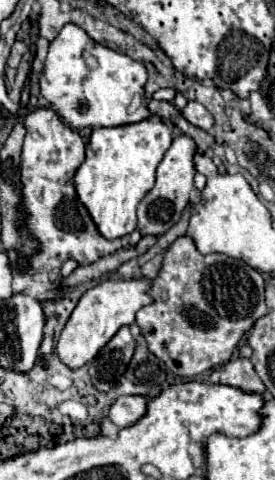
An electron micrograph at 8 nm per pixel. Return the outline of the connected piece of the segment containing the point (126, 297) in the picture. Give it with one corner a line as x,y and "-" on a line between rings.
136,277
136,279
106,279
94,289
86,291
82,299
78,301
76,309
72,311
58,343
56,343
56,353
60,361
70,367
82,367
88,361
94,359
94,355
116,335
116,331
124,325
134,323
134,315
140,307
150,305
152,297
148,295
152,283
146,277

